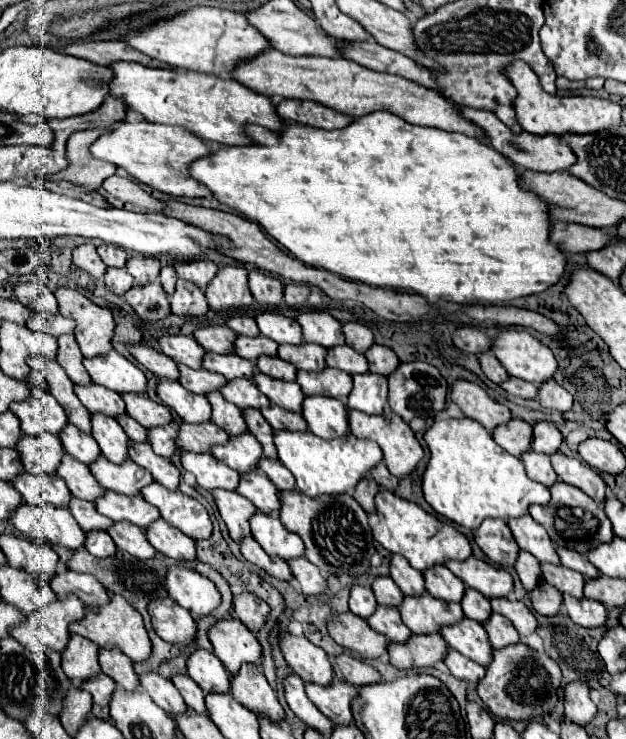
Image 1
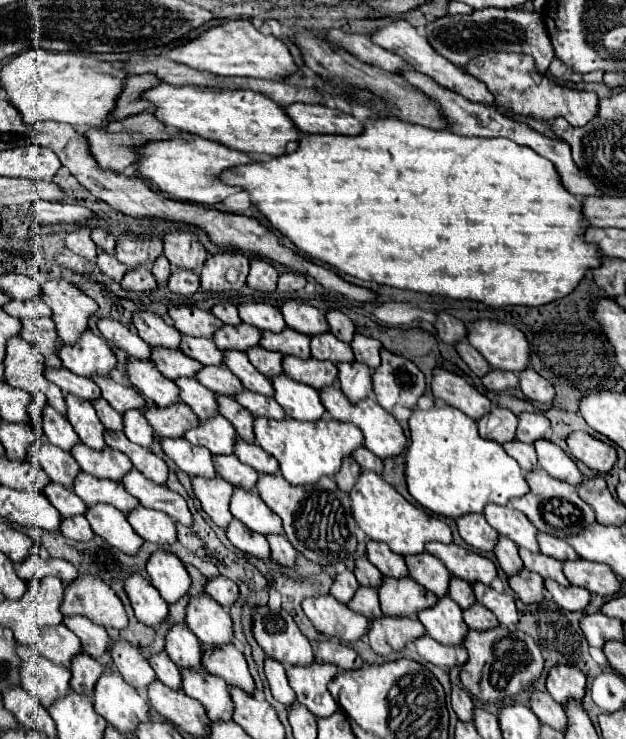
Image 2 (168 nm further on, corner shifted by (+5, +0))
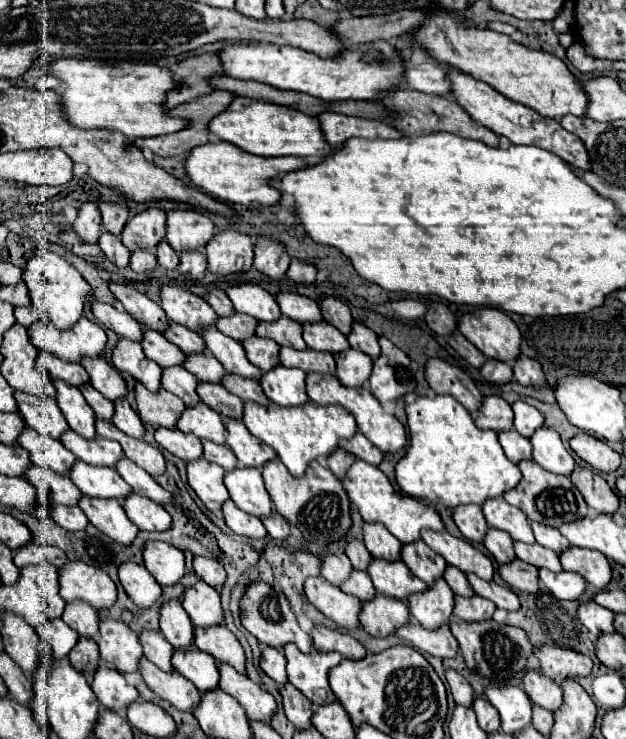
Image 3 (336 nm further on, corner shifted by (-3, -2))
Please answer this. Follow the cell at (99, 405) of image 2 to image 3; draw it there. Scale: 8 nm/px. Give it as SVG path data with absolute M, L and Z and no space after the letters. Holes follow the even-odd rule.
M89 383L79 385L79 391L83 393L85 401L89 403L89 407L95 411L95 415L97 415L99 419L111 421L111 417L113 417L113 401L105 399L105 397L103 397L99 391L95 391Z

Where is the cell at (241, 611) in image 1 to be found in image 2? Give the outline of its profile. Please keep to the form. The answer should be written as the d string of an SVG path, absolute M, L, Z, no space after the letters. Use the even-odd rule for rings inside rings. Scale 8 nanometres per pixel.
M213 577L207 583L207 593L225 609L231 609L231 605L239 599L239 587L235 585L235 581L227 579L227 577Z

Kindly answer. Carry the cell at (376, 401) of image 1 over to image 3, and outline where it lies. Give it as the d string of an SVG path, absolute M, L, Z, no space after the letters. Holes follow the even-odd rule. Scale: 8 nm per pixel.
M345 349L341 353L333 353L337 363L337 379L345 387L361 387L369 379L369 371L373 365L373 359L357 349Z

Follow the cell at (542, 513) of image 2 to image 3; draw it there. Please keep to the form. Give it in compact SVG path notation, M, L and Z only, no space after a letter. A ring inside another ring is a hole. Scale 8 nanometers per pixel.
M519 461L517 465L519 465L523 477L517 483L517 487L503 493L503 499L507 499L509 505L519 507L531 521L559 527L561 523L569 523L573 519L581 519L587 515L587 503L583 501L581 493L577 491L577 487L571 483L569 477L551 473L533 461Z

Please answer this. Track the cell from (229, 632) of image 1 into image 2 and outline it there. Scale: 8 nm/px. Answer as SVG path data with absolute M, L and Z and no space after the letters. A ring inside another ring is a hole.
M207 593L189 599L187 607L187 627L195 637L207 647L221 647L233 643L233 619L217 605Z

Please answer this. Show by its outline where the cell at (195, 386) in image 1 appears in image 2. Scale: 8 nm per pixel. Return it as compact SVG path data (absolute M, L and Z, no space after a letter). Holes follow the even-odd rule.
M153 349L153 361L157 369L171 381L179 377L197 377L197 373L203 369L199 361L185 357L177 349Z

